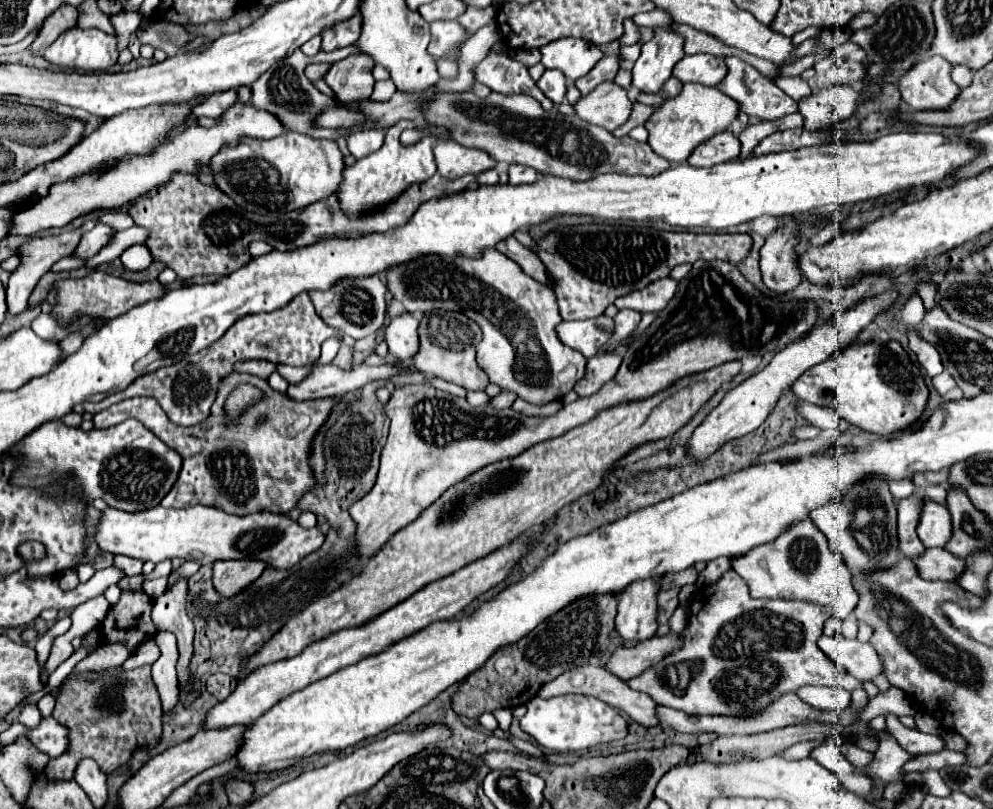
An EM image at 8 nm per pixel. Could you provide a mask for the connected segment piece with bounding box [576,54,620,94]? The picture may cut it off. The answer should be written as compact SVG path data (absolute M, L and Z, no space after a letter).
M606 54L584 78L576 80L576 86L580 88L582 94L590 94L598 84L602 82L612 82L616 78L620 70L620 64L618 64L618 56L616 54Z

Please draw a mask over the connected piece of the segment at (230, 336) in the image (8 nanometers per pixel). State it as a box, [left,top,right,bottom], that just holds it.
[76,292,340,426]

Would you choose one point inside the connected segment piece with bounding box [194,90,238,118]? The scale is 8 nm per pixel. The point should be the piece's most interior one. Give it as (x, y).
(221, 102)

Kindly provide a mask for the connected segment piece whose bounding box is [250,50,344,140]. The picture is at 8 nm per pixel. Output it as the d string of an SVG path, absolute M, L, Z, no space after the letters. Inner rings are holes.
M296 50L292 56L278 62L274 68L268 70L268 74L262 74L256 82L252 82L252 86L250 86L252 104L254 104L254 108L274 112L274 116L280 116L280 120L284 120L284 128L288 128L288 130L304 132L306 136L312 136L312 138L336 140L336 138L344 136L344 132L328 132L324 128L316 128L316 116L320 116L320 112L324 112L324 108L328 104L332 104L332 98L318 92L318 88L304 76L304 68L312 62L316 62L316 60L304 56L300 50Z

